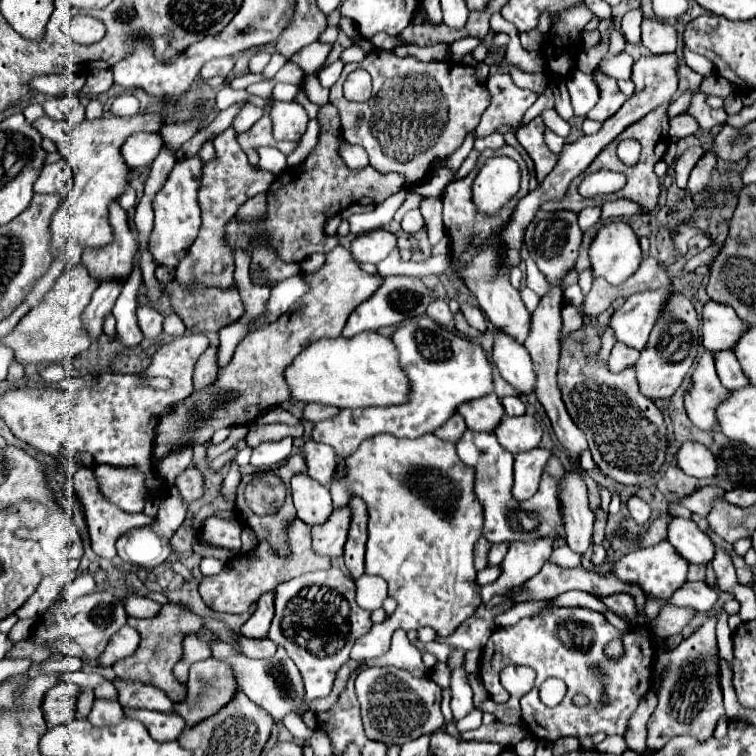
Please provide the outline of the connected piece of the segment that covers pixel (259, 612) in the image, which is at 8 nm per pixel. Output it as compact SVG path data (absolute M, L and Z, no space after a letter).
M274 590L260 596L256 604L256 612L244 622L244 626L240 628L240 634L250 638L264 638L268 634L272 614L274 614Z

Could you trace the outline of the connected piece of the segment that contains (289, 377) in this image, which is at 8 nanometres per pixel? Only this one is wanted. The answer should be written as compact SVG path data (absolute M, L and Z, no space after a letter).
M364 332L356 338L320 338L302 350L284 372L290 400L320 402L336 408L392 406L406 402L408 378L398 364L394 344L378 332Z

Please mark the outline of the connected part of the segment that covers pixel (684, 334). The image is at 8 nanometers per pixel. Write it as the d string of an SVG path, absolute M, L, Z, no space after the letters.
M682 292L672 294L672 302L668 302L668 310L664 310L660 322L656 322L656 326L652 328L646 348L640 352L640 358L634 364L636 378L640 382L640 392L652 400L670 398L674 390L682 384L686 374L690 372L698 346L700 346L700 334L698 334L696 310Z

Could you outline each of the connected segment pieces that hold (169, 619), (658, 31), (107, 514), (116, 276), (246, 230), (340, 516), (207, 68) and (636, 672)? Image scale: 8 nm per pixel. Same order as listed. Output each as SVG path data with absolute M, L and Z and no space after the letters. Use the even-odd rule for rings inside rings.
M164 604L162 610L160 610L160 614L156 614L154 618L144 618L142 620L142 618L130 616L128 618L128 624L138 630L138 634L140 634L140 646L138 646L138 650L132 656L122 658L122 660L116 660L112 664L114 674L118 678L124 678L124 680L138 680L138 682L156 686L156 688L164 690L164 694L168 694L168 698L174 700L174 702L184 700L186 686L182 686L174 678L172 668L180 660L182 638L188 636L190 632L194 632L194 626L202 626L202 620L196 614L192 614L188 608L184 608L184 606Z
M644 18L642 20L642 46L646 46L652 54L666 54L676 50L678 32L672 24L660 18Z
M80 468L74 476L70 476L64 484L64 492L74 492L74 496L80 500L82 504L82 510L84 510L84 518L86 518L86 526L88 526L88 536L90 536L90 544L92 544L92 550L102 556L102 558L108 558L112 560L116 556L116 540L126 534L128 530L132 528L142 528L142 526L150 526L156 522L154 516L148 516L144 512L140 514L128 514L120 508L116 508L114 504L106 502L98 490L98 484L96 484L96 478L94 478L94 470L92 468Z
M112 202L110 224L114 228L114 240L100 250L88 250L88 254L82 254L82 266L100 282L124 282L124 278L130 276L132 258L138 250L138 244L136 236L128 228L126 210L122 210L118 202Z
M332 104L322 106L322 110L318 112L318 124L320 124L318 146L308 154L308 158L302 164L294 168L286 168L272 182L272 192L268 192L266 220L248 224L248 222L240 222L238 216L234 216L232 222L226 224L225 238L234 252L237 248L242 248L252 257L254 243L249 241L250 238L265 236L268 232L266 242L274 248L274 254L284 262L302 262L314 252L326 254L338 244L336 236L322 234L322 226L328 220L328 212L330 216L334 216L366 196L372 198L376 204L380 204L390 194L398 192L404 186L406 180L398 172L380 174L372 166L360 172L352 172L350 168L346 168L346 164L338 154L338 146L342 140L340 118L338 118L338 110Z
M348 506L334 510L328 522L312 528L312 550L316 550L316 554L320 556L330 556L330 558L342 556L342 548L344 548L346 534L348 534L348 524L350 524Z
M230 56L208 60L208 62L204 64L204 68L200 70L200 78L202 78L204 82L206 82L208 78L212 78L212 76L222 76L222 78L226 78L226 76L230 74L232 66L234 66L234 58L230 58Z
M564 606L564 608L542 610L536 616L518 620L510 628L494 630L480 658L480 676L484 688L490 692L490 698L494 702L506 702L510 694L500 684L498 674L502 672L502 668L510 664L530 666L536 672L536 684L528 694L520 698L520 706L522 706L522 720L526 724L526 730L530 730L536 738L554 742L564 736L582 738L596 732L606 732L608 736L624 734L630 714L636 710L640 698L644 698L644 694L650 688L652 654L646 654L646 644L650 644L648 634L636 630L622 636L624 642L622 656L616 660L608 658L604 648L610 640L618 636L620 636L618 630L606 620L606 616L590 608ZM592 664L600 664L604 676L596 678L590 670ZM546 678L560 678L568 686L564 700L554 708L548 708L538 698L538 688ZM576 694L588 696L590 704L586 708L576 708L572 704L572 696Z

